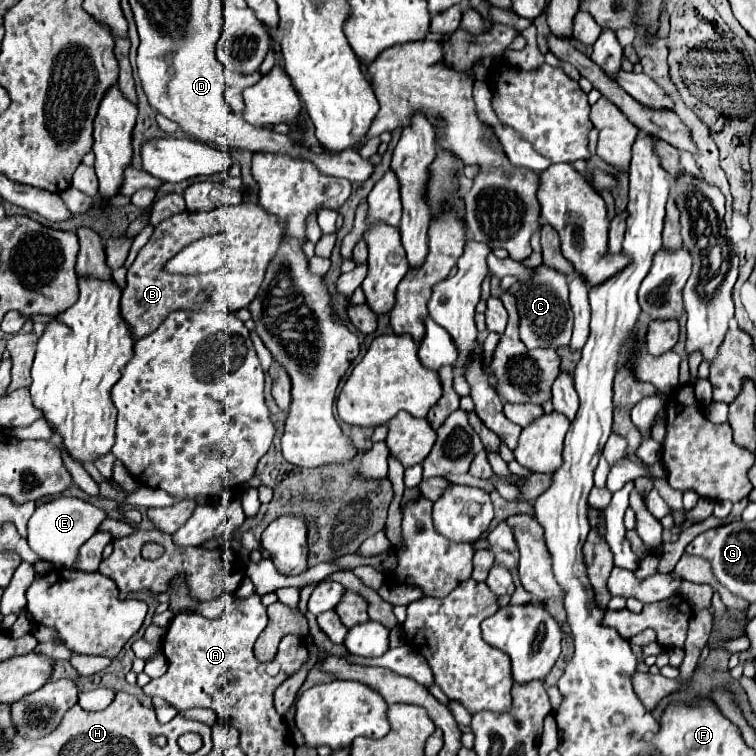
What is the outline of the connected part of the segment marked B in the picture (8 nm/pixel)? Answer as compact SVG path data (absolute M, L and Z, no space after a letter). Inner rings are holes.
M240 203L236 207L218 207L204 213L178 213L154 227L148 243L138 251L132 267L128 269L128 285L122 291L122 317L132 329L134 341L156 331L156 327L172 313L180 309L204 309L204 313L224 311L236 313L246 307L258 293L264 279L264 271L274 257L276 249L284 241L284 225L278 225L276 217L270 217L252 203ZM222 235L230 247L226 263L210 273L196 275L174 275L164 271L164 265L186 245L208 237Z

